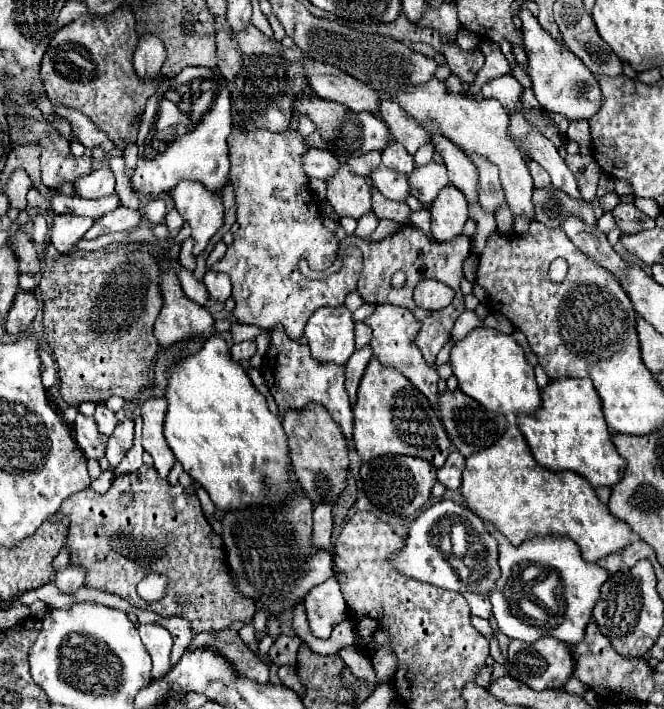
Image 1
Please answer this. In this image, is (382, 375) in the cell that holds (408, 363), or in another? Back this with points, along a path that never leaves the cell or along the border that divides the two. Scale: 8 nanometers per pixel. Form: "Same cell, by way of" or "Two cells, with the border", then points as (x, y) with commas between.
Two cells, with the border (373, 357), (376, 357), (384, 366), (395, 368), (406, 376), (428, 398), (436, 416), (441, 419)

